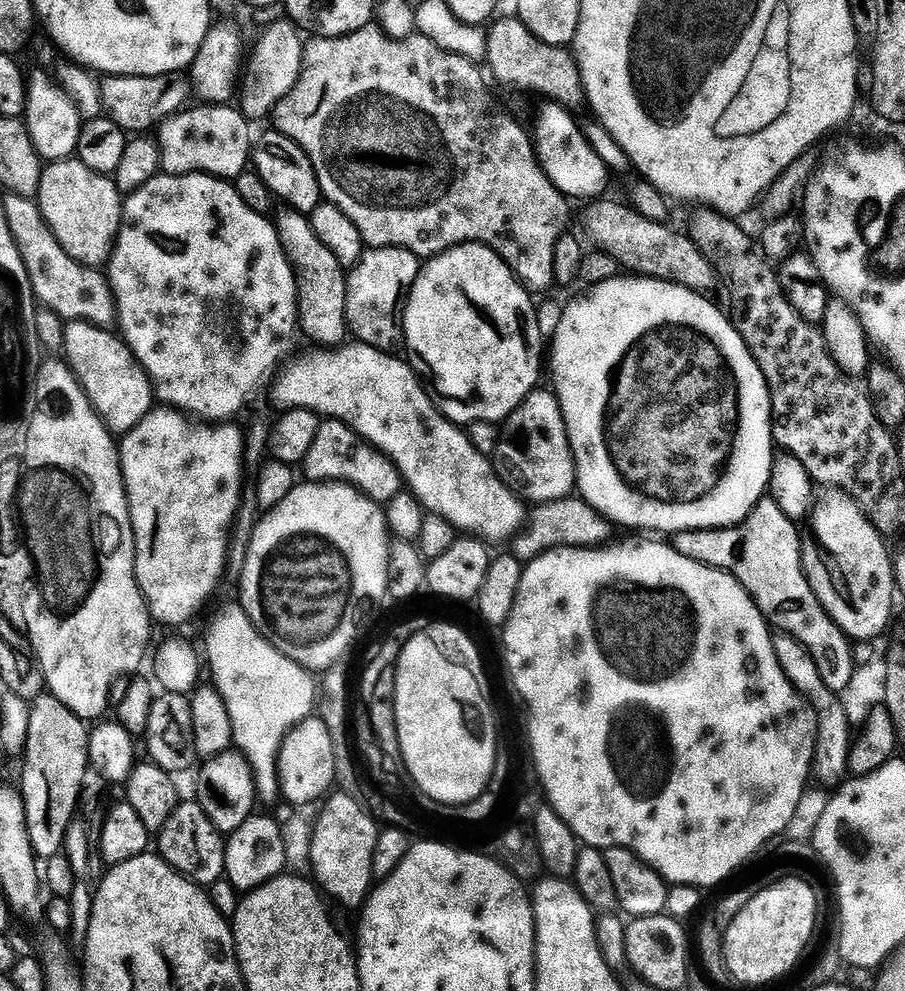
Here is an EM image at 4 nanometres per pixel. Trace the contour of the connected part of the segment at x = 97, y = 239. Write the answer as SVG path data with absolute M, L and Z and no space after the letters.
M79 158L51 161L40 179L38 203L50 230L54 230L54 238L58 238L62 250L66 250L70 258L94 269L99 269L109 259L124 215L122 193L117 190L116 181L111 175L90 170Z

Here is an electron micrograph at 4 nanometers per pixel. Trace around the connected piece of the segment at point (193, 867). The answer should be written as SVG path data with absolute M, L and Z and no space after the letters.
M195 799L177 803L175 809L166 818L166 822L158 829L154 840L155 851L174 869L181 872L193 884L207 886L218 882L224 876L226 854L225 837L210 822L210 818L202 810L202 806Z

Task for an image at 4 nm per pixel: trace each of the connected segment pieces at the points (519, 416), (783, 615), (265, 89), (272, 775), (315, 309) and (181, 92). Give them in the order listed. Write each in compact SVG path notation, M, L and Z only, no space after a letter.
M534 390L503 421L494 453L494 471L513 492L532 502L563 500L576 488L576 463L555 391Z
M765 498L754 506L754 510L740 524L733 528L707 528L697 532L677 532L674 536L674 547L678 554L690 558L699 564L705 564L711 568L721 568L728 572L745 588L750 598L758 606L758 610L769 621L777 620L777 627L791 633L806 646L810 658L814 658L814 666L818 666L818 674L822 674L822 682L834 693L841 693L849 685L851 676L858 665L858 660L852 657L853 641L841 628L836 625L834 618L826 614L822 602L814 594L810 582L804 573L805 553L800 552L800 532L797 525L786 514L782 514L782 506L771 498Z
M281 18L281 20L274 21L257 38L253 48L251 45L238 81L238 107L249 121L256 122L263 116L271 117L275 113L278 102L282 102L282 98L286 98L286 94L294 90L304 65L305 43L301 29L297 28L291 20Z
M233 606L224 608L220 617L212 624L212 632L220 636L220 696L226 702L226 710L232 723L232 739L238 751L248 760L252 769L252 778L256 783L256 794L261 801L272 800L281 795L280 776L276 773L276 759L280 756L280 747L288 732L313 715L318 704L318 684L313 673L282 654L261 632L252 625L243 608Z
M285 207L274 216L276 233L284 246L284 252L296 271L296 305L300 311L300 331L324 350L339 348L349 339L346 322L346 269L314 232L311 219L295 208Z
M170 72L167 76L105 75L100 89L105 113L128 134L151 133L162 121L189 107L188 99L194 96L194 84L184 72Z

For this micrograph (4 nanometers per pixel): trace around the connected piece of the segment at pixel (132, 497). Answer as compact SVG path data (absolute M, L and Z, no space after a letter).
M156 406L145 414L142 422L123 433L119 441L120 469L124 475L124 488L128 492L128 509L132 515L132 529L136 539L136 581L148 603L148 615L159 624L182 624L195 614L208 596L208 591L220 580L224 572L224 559L228 556L228 527L233 527L237 511L242 504L240 487L244 484L244 433L232 422L193 422L185 413L171 406Z

